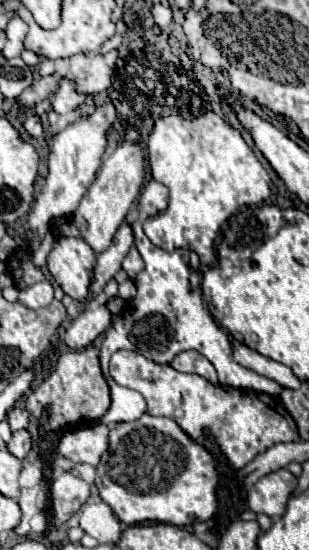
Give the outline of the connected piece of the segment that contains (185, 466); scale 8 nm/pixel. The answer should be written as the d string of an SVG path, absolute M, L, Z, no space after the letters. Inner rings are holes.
M144 413L132 423L118 423L110 429L108 451L102 455L96 467L96 487L104 503L108 503L114 515L126 525L136 525L144 521L160 521L178 527L190 527L196 521L206 521L216 513L216 485L218 471L212 455L192 441L176 421L168 417L154 417Z

